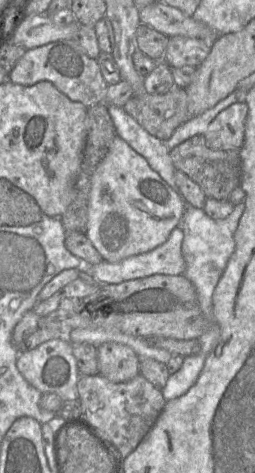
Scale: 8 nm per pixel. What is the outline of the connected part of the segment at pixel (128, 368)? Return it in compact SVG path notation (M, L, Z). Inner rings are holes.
M105 342L97 348L99 374L109 381L122 383L140 374L140 357L127 345Z

